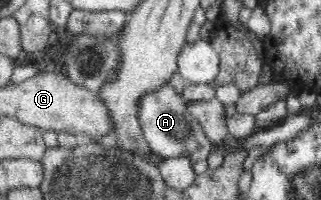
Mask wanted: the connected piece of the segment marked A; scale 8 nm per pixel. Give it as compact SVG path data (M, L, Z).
M163 84L161 88L146 93L138 100L138 123L141 125L142 135L153 149L153 155L161 159L183 157L194 165L199 160L208 159L214 143L208 140L197 119L192 117L186 102L171 84Z

